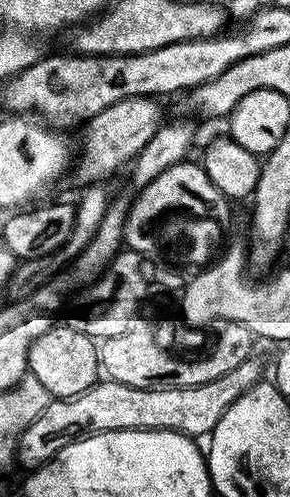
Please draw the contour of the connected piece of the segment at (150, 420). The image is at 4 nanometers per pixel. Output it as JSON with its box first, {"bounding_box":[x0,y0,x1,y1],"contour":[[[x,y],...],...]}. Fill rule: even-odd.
{"bounding_box":[16,355,261,471],"contour":[[[253,355],[239,363],[239,367],[227,371],[227,375],[211,379],[211,383],[199,383],[196,387],[144,389],[127,387],[127,383],[108,379],[98,380],[97,384],[77,397],[50,400],[43,415],[39,415],[39,419],[35,419],[35,423],[31,423],[27,431],[19,435],[16,464],[22,465],[25,471],[39,469],[56,453],[63,451],[63,447],[89,436],[90,433],[124,429],[162,429],[182,433],[194,439],[201,439],[201,436],[204,438],[212,434],[219,419],[223,419],[223,411],[227,411],[227,407],[235,403],[238,395],[245,393],[261,380],[261,365]]]}

